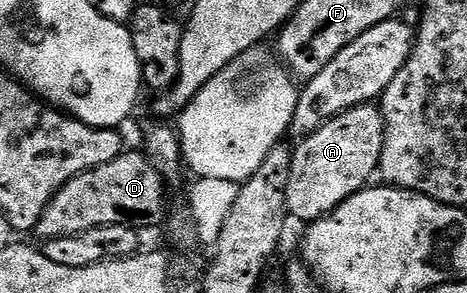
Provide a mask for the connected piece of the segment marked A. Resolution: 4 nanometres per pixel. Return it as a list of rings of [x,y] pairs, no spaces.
[[[375,104],[359,105],[318,127],[292,149],[290,179],[286,183],[289,218],[311,223],[332,213],[350,195],[377,176],[384,142],[384,117]]]

